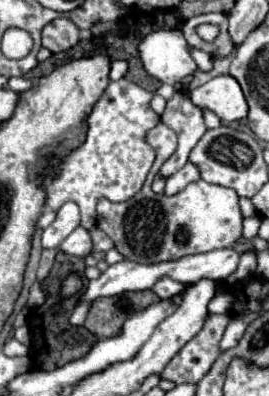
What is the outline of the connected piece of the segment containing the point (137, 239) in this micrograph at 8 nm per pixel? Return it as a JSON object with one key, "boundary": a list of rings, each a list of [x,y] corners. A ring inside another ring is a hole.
{"boundary":[[[159,122],[153,130],[149,130],[147,142],[153,146],[157,158],[141,192],[123,204],[111,204],[109,200],[99,200],[97,204],[97,226],[115,242],[115,248],[129,260],[153,264],[163,260],[177,260],[179,256],[233,246],[241,238],[243,224],[237,192],[233,188],[199,180],[189,184],[183,192],[175,196],[153,194],[151,182],[161,164],[177,148],[177,136],[169,126]]]}

